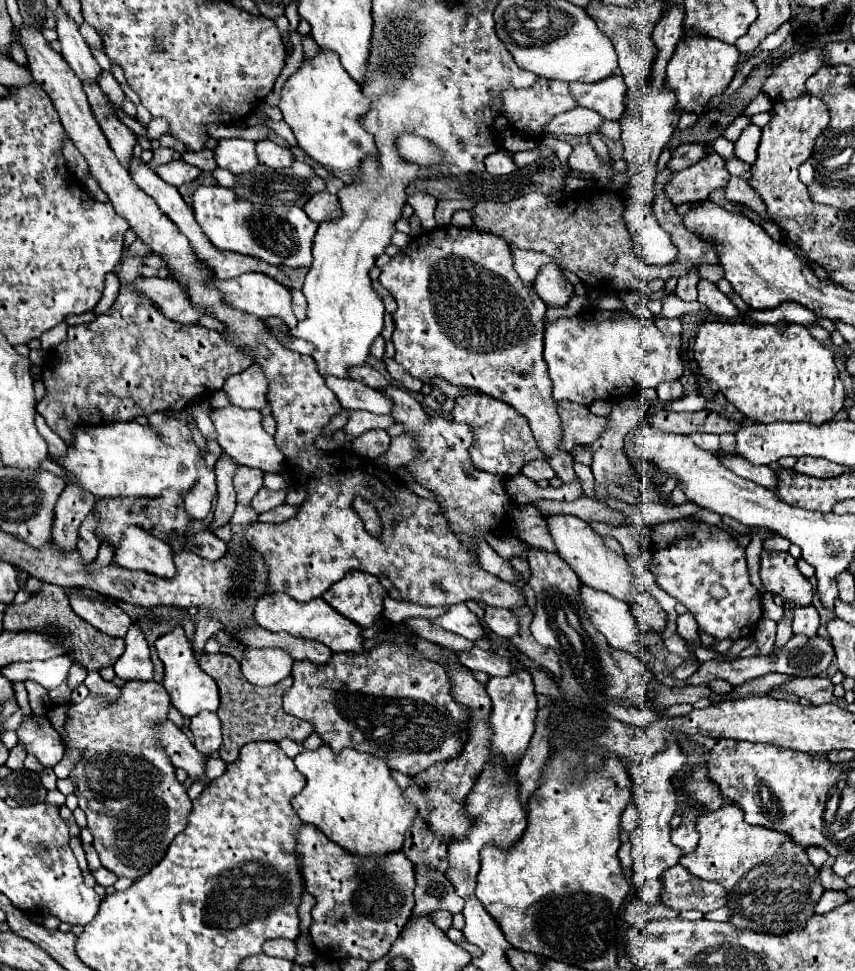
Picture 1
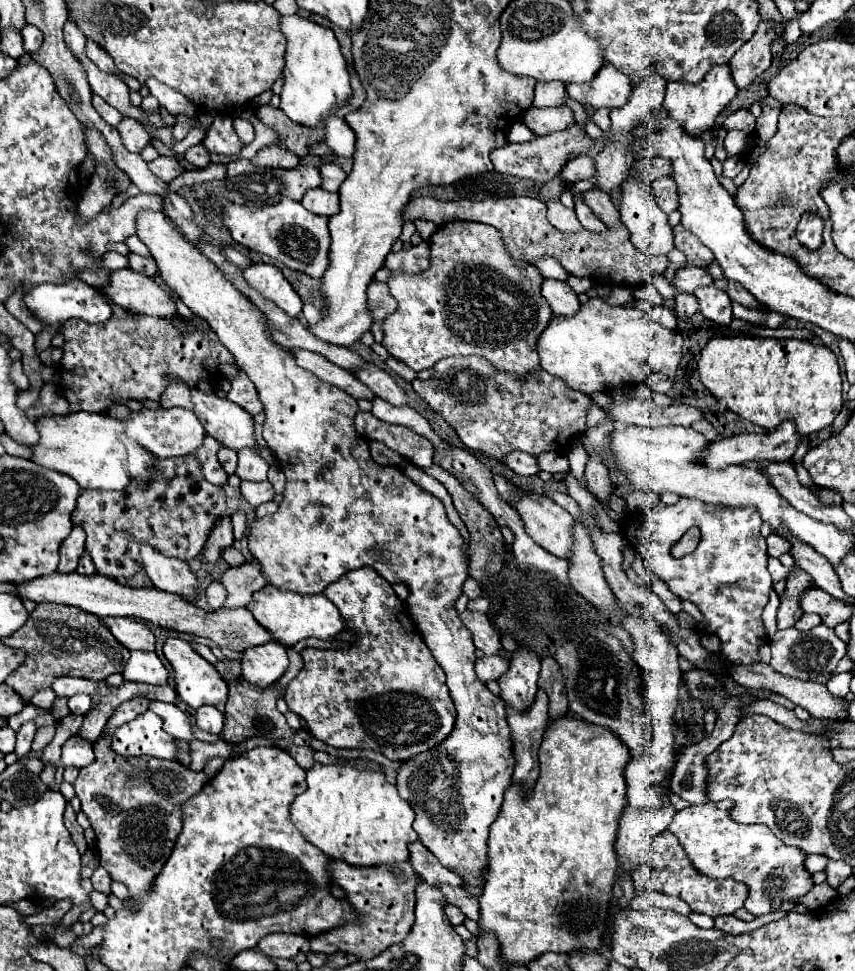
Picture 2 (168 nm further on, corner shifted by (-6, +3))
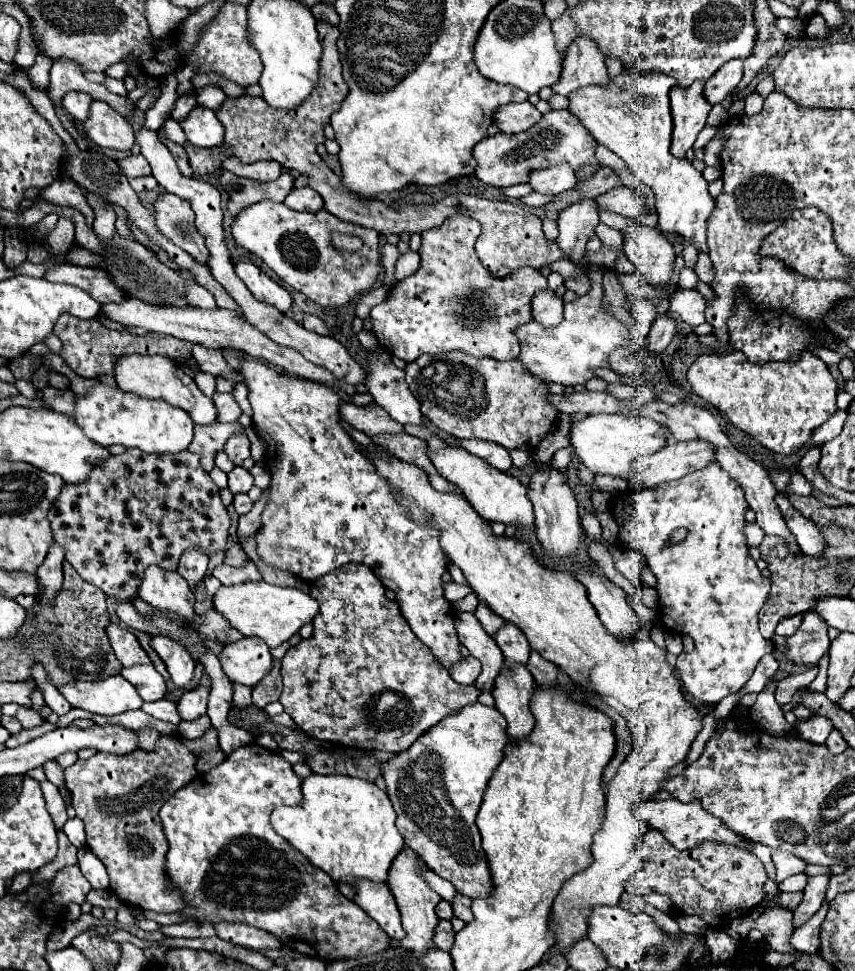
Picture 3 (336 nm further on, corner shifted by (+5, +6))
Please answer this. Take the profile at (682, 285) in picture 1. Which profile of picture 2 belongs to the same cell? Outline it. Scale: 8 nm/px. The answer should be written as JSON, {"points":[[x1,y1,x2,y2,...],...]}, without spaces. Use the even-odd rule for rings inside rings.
{"points":[[678,292,674,300,676,300,676,316,678,318,688,318,698,310,698,302,694,300,694,294]]}

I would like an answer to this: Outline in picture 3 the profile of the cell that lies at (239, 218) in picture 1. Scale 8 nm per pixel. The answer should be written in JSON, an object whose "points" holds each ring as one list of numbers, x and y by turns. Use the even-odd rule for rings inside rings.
{"points":[[259,201,239,213,231,225,231,233,237,245,263,259,263,263,271,267,295,291,307,295,311,301,323,307,339,307,371,291,381,273,379,233,355,223,341,221,325,209,315,213,299,213,283,203],[333,231,343,235,357,235,363,241,361,251,349,253,337,249,331,241]]}

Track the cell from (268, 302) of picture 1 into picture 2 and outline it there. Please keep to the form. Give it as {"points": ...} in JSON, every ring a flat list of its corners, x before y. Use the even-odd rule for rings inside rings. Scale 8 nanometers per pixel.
{"points":[[252,264,244,270,246,282,262,294,266,300,274,302,278,308,288,312,288,316,296,318,302,312,302,300,284,278,284,274,272,264]]}

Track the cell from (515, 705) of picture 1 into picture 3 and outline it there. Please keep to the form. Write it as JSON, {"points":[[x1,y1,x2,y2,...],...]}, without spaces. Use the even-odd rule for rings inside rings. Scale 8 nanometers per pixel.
{"points":[[505,621,501,625,501,629,495,633,495,641,497,641,499,649,503,651,507,665,517,665,517,663,525,665,527,663,531,647,525,639,525,633,517,625,511,625]]}

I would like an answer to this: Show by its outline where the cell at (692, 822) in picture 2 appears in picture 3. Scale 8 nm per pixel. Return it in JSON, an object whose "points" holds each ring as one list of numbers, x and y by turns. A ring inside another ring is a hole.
{"points":[[651,799,651,801,639,801,639,805,635,805,633,809,635,817,643,823,647,823,653,829,659,829,663,833,663,837,675,847,675,849,693,849,695,845,703,843,705,839,713,839,717,843,731,843,739,849,749,851,751,845,747,839,735,835,731,829,727,829,727,825,723,825,723,821,719,821,719,817,711,817,711,813,707,813,699,801,691,801,691,803,681,803,677,799]]}

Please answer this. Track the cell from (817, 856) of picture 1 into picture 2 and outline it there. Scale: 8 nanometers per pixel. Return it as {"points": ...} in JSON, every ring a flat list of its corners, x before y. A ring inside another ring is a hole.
{"points":[[808,854,806,856,806,862,804,862,804,866,806,866,806,870,808,872,820,872,820,870,824,870,826,868,826,864,828,864,828,856,818,856,818,854]]}

